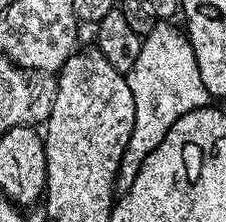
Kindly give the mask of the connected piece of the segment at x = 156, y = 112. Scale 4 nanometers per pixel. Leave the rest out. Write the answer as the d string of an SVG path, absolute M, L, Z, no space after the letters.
M156 23L154 30L150 30L150 34L143 37L138 60L126 73L130 94L134 94L134 130L130 134L130 142L126 142L126 150L116 171L117 193L130 190L130 186L134 186L134 178L142 162L146 162L158 142L166 138L170 126L174 126L174 122L178 122L182 114L209 107L210 97L206 86L202 86L202 74L198 74L194 50L187 35L181 29L179 32L174 24Z

